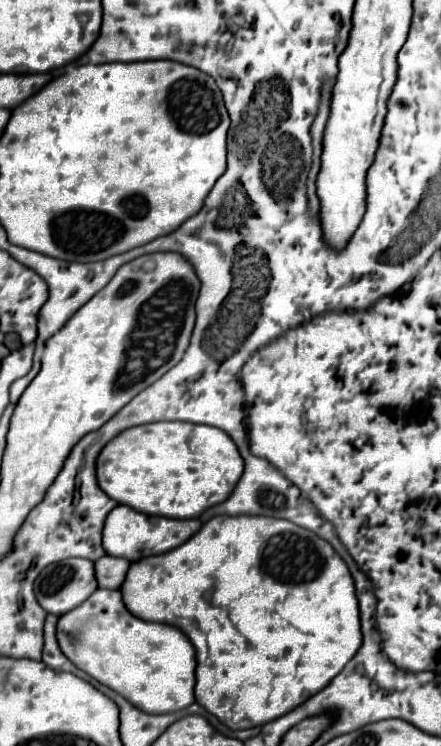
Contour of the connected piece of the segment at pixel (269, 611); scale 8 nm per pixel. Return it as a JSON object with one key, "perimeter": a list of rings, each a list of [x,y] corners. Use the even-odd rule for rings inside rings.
{"perimeter":[[[215,516],[209,522],[201,526],[201,530],[189,538],[189,542],[183,542],[183,546],[177,546],[175,550],[169,550],[167,554],[159,556],[147,556],[131,562],[129,572],[121,584],[123,604],[127,610],[145,620],[145,622],[161,622],[171,624],[179,628],[195,646],[195,700],[207,708],[213,716],[217,716],[227,728],[231,730],[243,730],[253,726],[263,726],[287,712],[291,712],[295,706],[303,704],[307,698],[323,690],[341,670],[343,666],[355,656],[355,652],[361,646],[361,626],[359,626],[359,606],[355,598],[355,586],[353,578],[345,566],[345,562],[337,556],[337,552],[331,548],[329,542],[319,538],[315,532],[301,528],[293,522],[281,520],[281,518],[269,518],[269,516]]]}

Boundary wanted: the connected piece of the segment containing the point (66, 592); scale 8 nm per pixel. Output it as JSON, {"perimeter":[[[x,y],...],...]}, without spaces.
{"perimeter":[[[67,558],[67,560],[61,560],[57,564],[51,564],[35,580],[35,596],[41,604],[41,608],[49,614],[55,614],[55,616],[63,616],[69,610],[77,608],[95,590],[97,590],[97,586],[95,586],[93,562],[83,560],[83,558]]]}

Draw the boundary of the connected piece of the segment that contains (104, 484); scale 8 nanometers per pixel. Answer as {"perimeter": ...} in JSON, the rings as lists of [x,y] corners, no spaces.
{"perimeter":[[[153,422],[153,424],[143,424],[143,426],[133,426],[127,428],[125,432],[117,434],[111,442],[107,442],[107,446],[101,450],[101,454],[97,456],[97,484],[99,488],[113,498],[119,504],[131,506],[137,512],[149,514],[149,516],[165,516],[165,518],[197,518],[201,512],[205,512],[209,506],[215,506],[219,502],[223,502],[223,498],[227,498],[231,494],[231,490],[235,488],[235,484],[239,482],[243,474],[243,458],[237,450],[237,446],[229,440],[229,436],[221,430],[215,430],[211,426],[203,426],[203,424],[191,424],[191,422]]]}

